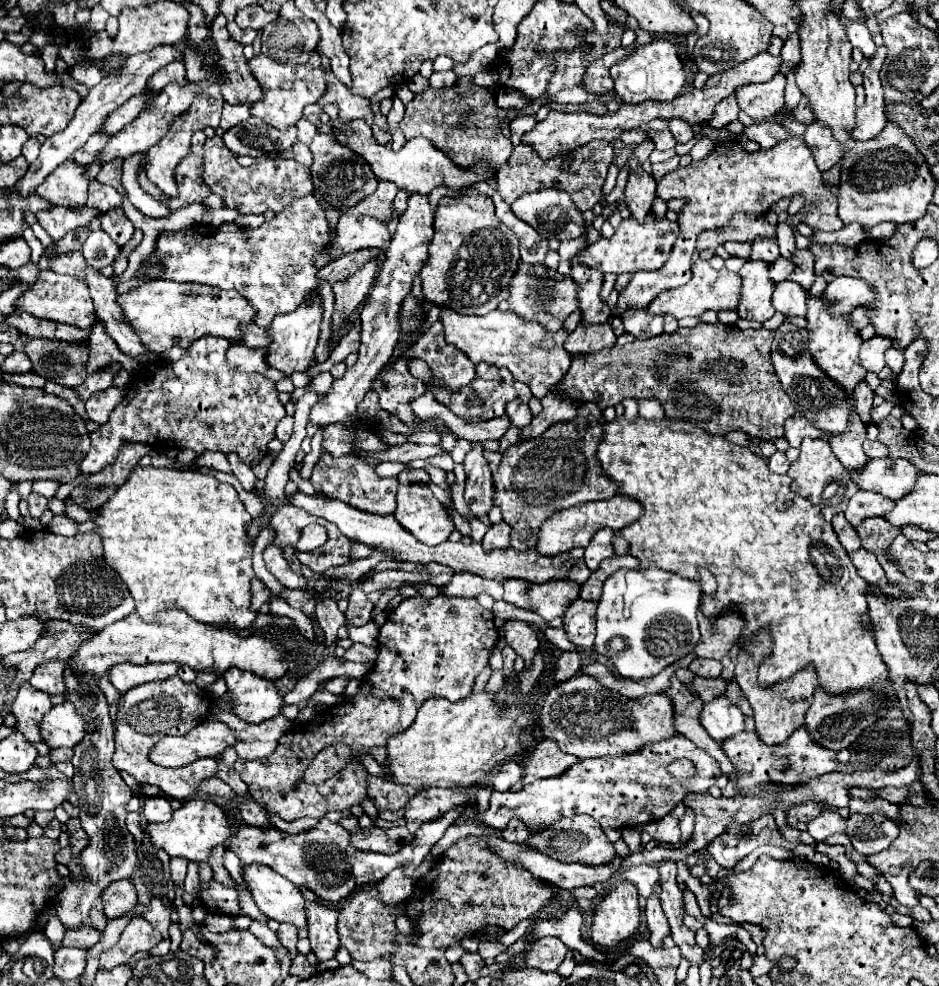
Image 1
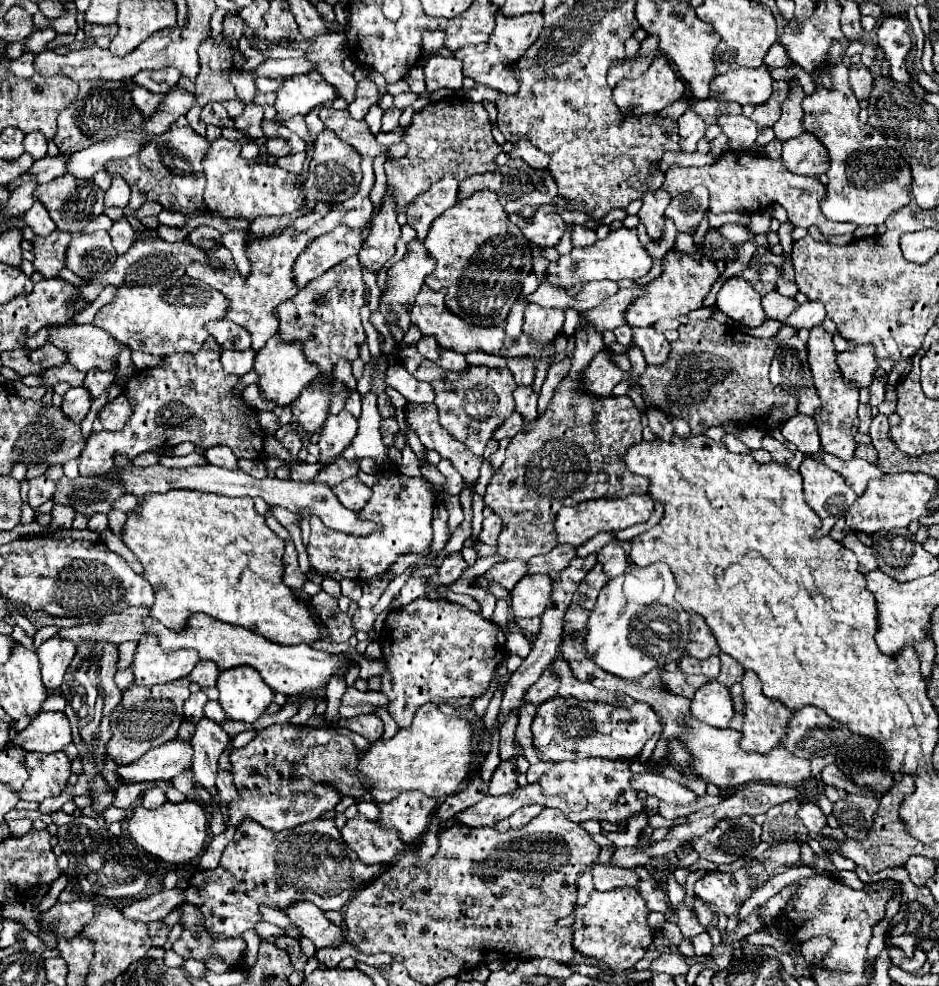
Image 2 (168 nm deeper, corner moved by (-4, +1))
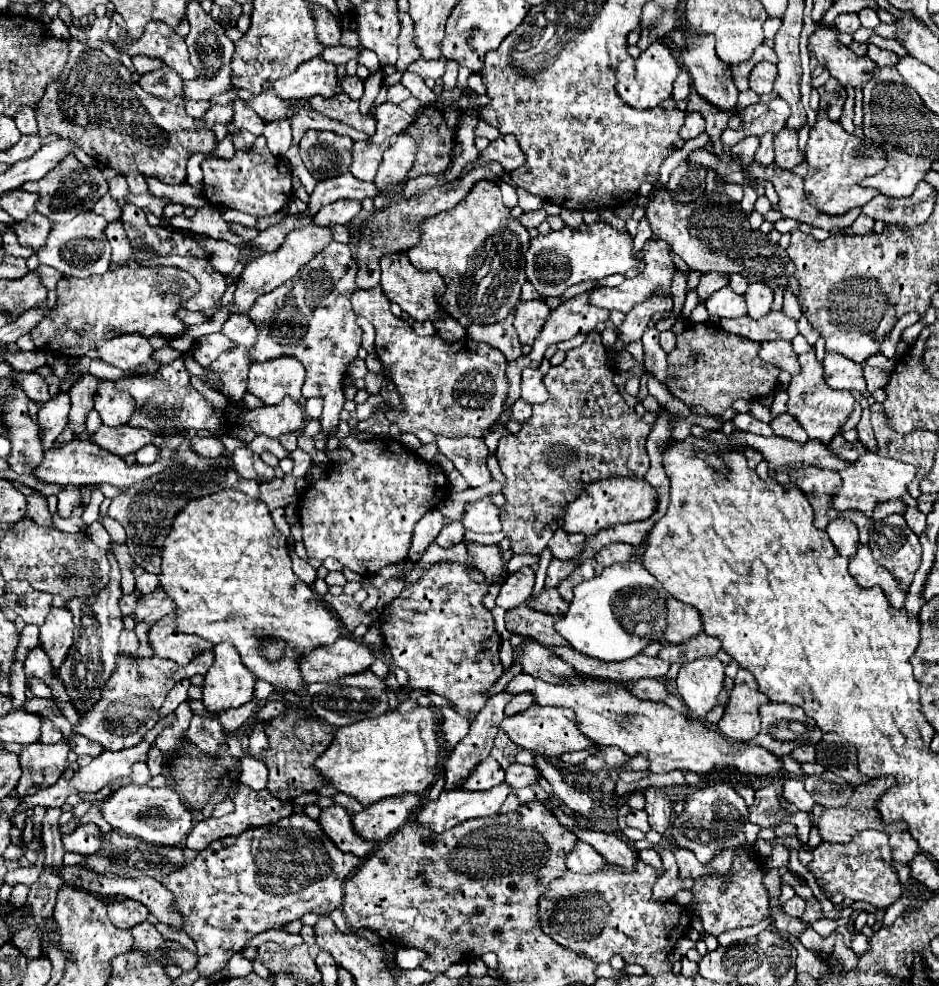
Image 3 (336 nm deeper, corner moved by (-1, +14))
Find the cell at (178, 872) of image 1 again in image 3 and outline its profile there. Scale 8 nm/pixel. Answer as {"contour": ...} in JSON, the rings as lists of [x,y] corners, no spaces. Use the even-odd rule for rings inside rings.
{"contour":[[[129,898],[111,900],[107,904],[107,912],[109,912],[109,920],[117,928],[133,928],[135,924],[147,920],[147,916],[149,916],[149,910],[145,906],[141,906],[141,902],[129,900]]]}

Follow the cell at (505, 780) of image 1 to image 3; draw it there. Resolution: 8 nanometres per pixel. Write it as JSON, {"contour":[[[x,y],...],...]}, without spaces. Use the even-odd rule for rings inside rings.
{"contour":[[[487,758],[483,760],[473,774],[463,782],[465,790],[489,790],[505,780],[505,770],[499,766],[497,760]]]}

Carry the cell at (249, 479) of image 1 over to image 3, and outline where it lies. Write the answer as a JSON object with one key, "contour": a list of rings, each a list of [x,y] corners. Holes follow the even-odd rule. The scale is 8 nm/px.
{"contour":[[[195,436],[191,440],[191,448],[199,454],[203,454],[205,458],[221,458],[225,454],[225,446],[217,436],[209,436],[209,438],[199,438]]]}

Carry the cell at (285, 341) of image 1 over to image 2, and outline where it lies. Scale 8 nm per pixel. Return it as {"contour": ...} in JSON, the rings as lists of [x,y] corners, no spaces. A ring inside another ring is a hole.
{"contour":[[[274,335],[266,347],[254,359],[254,371],[258,373],[258,389],[262,399],[276,403],[278,407],[288,407],[302,391],[318,377],[318,367],[308,363],[300,343],[280,343],[280,337]]]}

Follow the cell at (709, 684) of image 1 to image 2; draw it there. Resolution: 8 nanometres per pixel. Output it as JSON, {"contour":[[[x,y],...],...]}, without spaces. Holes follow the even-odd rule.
{"contour":[[[660,671],[660,681],[668,687],[668,691],[672,691],[674,695],[682,695],[682,697],[692,697],[694,691],[698,687],[702,687],[704,683],[708,683],[708,679],[704,675],[686,675],[682,671],[674,671],[674,673],[668,673],[668,671]]]}

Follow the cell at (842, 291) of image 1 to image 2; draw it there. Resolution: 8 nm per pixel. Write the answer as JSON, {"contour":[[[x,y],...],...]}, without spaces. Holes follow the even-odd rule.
{"contour":[[[808,301],[808,303],[796,307],[796,311],[792,311],[792,315],[788,319],[784,319],[780,327],[792,327],[796,331],[812,329],[812,327],[820,325],[824,319],[826,319],[824,305],[816,303],[816,301]]]}

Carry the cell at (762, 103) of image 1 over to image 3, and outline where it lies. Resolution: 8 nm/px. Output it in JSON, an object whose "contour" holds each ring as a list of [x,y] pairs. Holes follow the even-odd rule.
{"contour":[[[775,98],[767,104],[759,102],[759,104],[751,104],[745,110],[741,110],[741,118],[743,118],[742,126],[737,130],[726,128],[721,134],[723,144],[734,146],[743,138],[743,136],[761,136],[769,130],[779,132],[787,118],[789,118],[789,106],[785,104],[783,98]]]}

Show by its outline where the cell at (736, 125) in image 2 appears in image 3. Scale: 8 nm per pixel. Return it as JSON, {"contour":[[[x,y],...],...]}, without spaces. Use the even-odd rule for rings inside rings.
{"contour":[[[691,92],[687,110],[697,110],[697,112],[701,112],[701,116],[705,118],[705,122],[707,122],[707,128],[705,128],[705,130],[707,130],[707,134],[709,134],[709,140],[711,140],[713,146],[715,146],[715,154],[729,154],[729,148],[719,142],[719,136],[721,136],[721,132],[727,128],[729,118],[731,118],[733,114],[737,114],[737,108],[733,108],[733,110],[719,110],[719,108],[713,106],[711,102],[703,100],[697,92]]]}

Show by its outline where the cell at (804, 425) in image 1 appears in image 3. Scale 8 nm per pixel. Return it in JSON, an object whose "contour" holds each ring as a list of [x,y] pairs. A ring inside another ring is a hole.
{"contour":[[[787,412],[779,414],[777,418],[773,418],[773,420],[771,420],[771,428],[773,428],[773,432],[775,432],[777,436],[793,438],[793,440],[797,440],[797,442],[801,442],[801,444],[803,444],[805,440],[809,440],[807,432],[803,430],[803,426],[799,426],[797,418],[793,418],[793,416],[787,414]]]}

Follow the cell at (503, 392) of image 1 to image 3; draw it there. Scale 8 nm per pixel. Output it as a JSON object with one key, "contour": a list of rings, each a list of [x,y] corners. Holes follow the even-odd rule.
{"contour":[[[379,284],[369,290],[357,290],[351,302],[355,314],[375,326],[375,352],[405,400],[405,412],[395,408],[387,412],[389,422],[397,424],[401,432],[415,434],[419,428],[427,428],[433,434],[481,438],[497,422],[509,390],[505,376],[507,358],[499,350],[489,344],[443,342],[439,336],[417,336],[409,322],[393,316],[391,302]]]}

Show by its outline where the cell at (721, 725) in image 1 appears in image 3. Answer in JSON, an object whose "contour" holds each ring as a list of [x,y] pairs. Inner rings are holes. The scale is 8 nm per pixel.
{"contour":[[[715,656],[713,658],[697,658],[691,664],[681,666],[681,670],[677,674],[677,690],[693,718],[705,718],[717,706],[717,696],[723,690],[723,678],[725,678],[723,664]]]}

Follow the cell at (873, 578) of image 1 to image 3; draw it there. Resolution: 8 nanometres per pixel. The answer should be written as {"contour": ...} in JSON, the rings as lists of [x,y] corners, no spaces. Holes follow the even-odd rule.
{"contour":[[[837,518],[837,520],[829,522],[827,534],[829,534],[831,542],[835,544],[835,548],[839,550],[841,556],[849,558],[849,556],[853,556],[857,552],[859,536],[857,536],[857,526],[851,520]]]}

